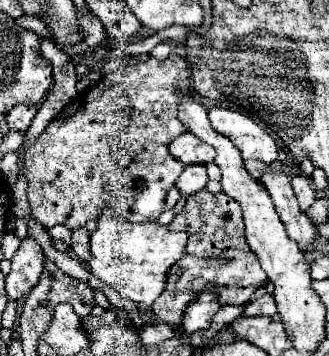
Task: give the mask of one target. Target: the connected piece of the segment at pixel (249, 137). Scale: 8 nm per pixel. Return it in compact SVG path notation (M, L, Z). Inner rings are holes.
M212 108L210 122L218 134L230 138L232 144L240 150L244 168L254 180L260 182L268 166L279 160L274 138L250 116L228 108Z

